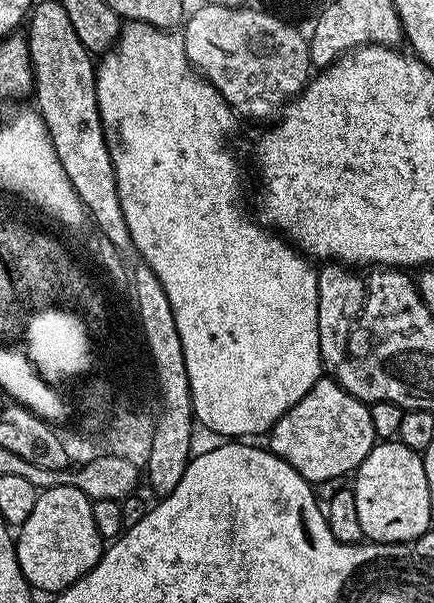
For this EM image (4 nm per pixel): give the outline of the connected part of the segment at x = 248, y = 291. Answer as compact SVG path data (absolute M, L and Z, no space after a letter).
M127 21L120 28L117 44L102 54L98 62L95 86L97 107L111 146L111 162L115 168L115 182L127 230L135 244L136 254L142 257L153 275L157 275L161 287L165 287L165 295L169 295L169 307L173 307L173 319L177 319L177 335L181 335L181 347L185 351L185 371L189 375L194 420L219 432L224 439L238 439L241 435L254 432L266 433L319 382L321 376L323 360L319 350L319 275L316 266L311 266L314 264L292 242L278 232L275 234L262 229L239 206L239 200L243 197L243 169L227 146L227 140L235 129L237 114L231 104L191 66L185 43L178 32L158 29L140 21Z

